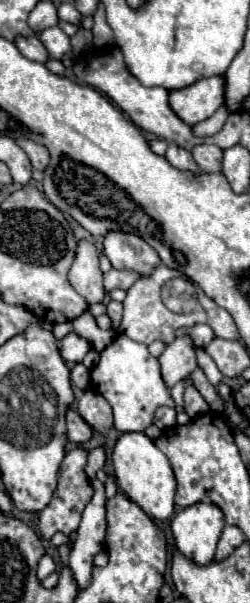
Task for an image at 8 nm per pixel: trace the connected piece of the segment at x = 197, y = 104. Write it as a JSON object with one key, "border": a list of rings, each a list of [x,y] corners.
{"border":[[[214,76],[196,84],[170,92],[170,108],[188,126],[204,122],[224,104],[224,78]]]}

